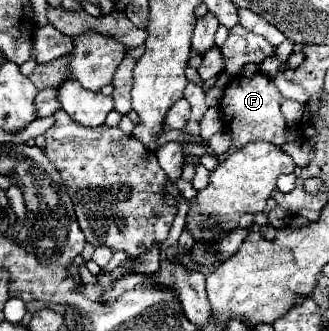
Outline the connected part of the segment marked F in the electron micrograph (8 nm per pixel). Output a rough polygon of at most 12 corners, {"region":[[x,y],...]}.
{"region":[[261,73],[224,89],[234,147],[286,143],[282,95]]}

